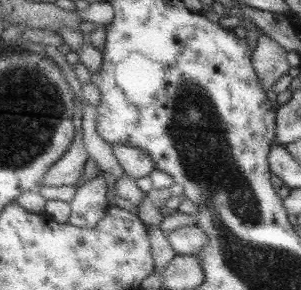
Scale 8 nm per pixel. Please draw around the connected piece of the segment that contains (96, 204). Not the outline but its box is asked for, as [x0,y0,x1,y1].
[69,176,109,227]

